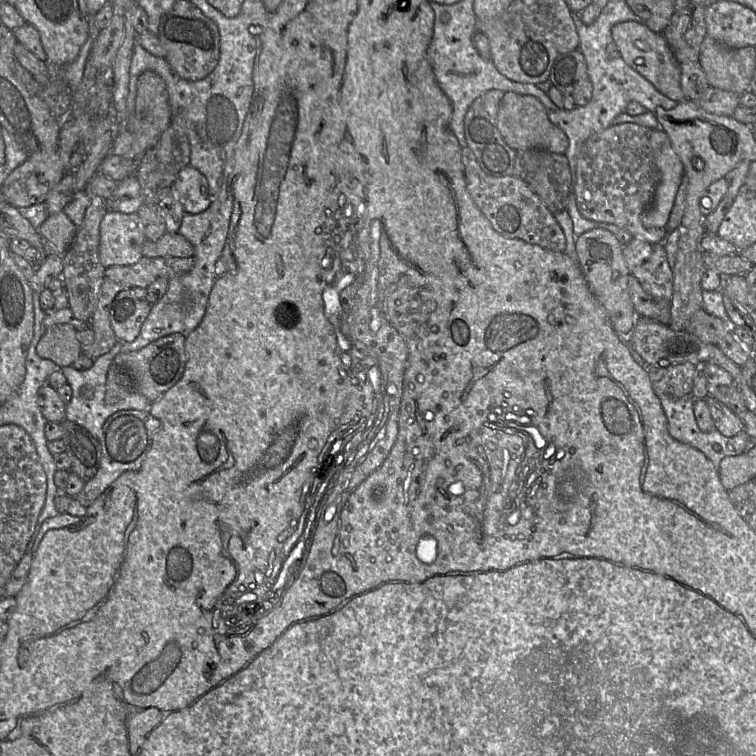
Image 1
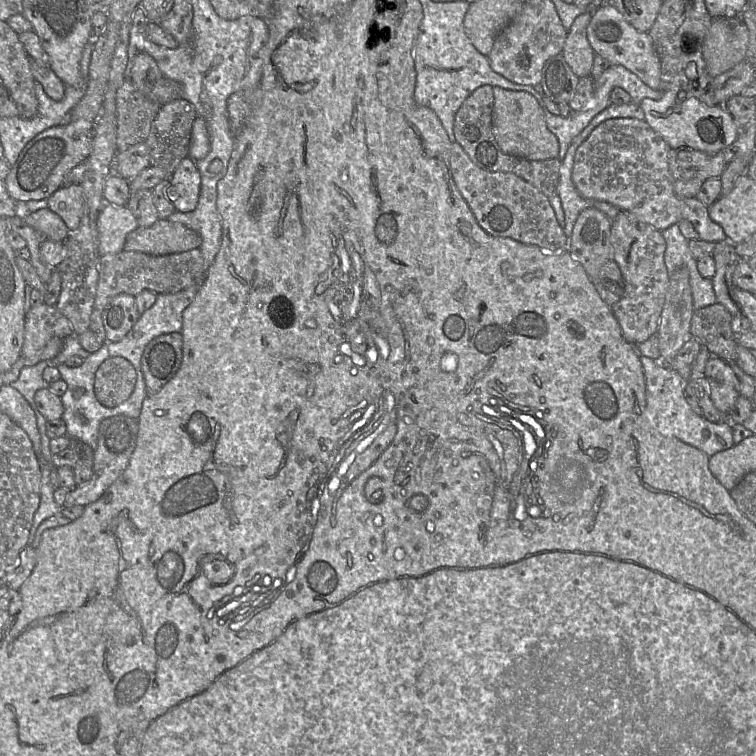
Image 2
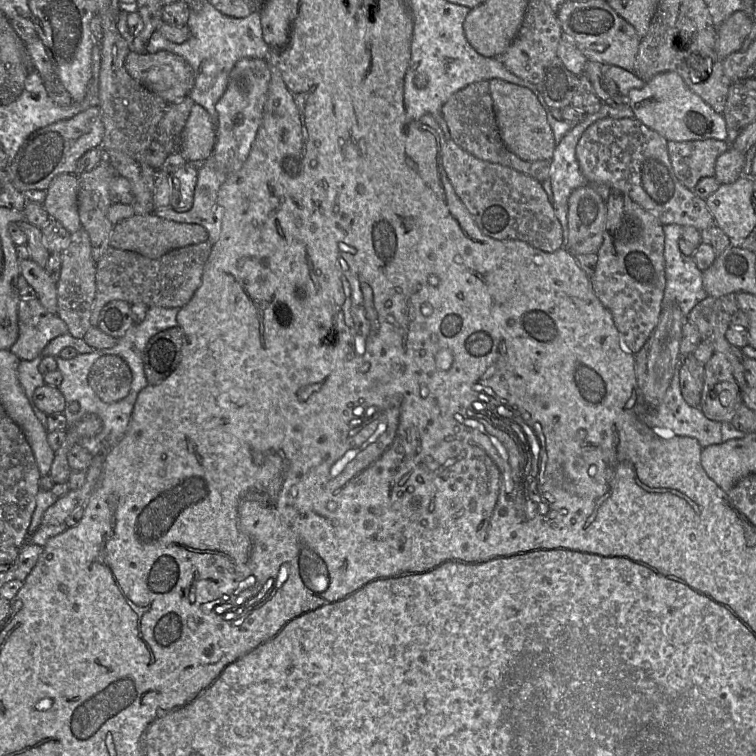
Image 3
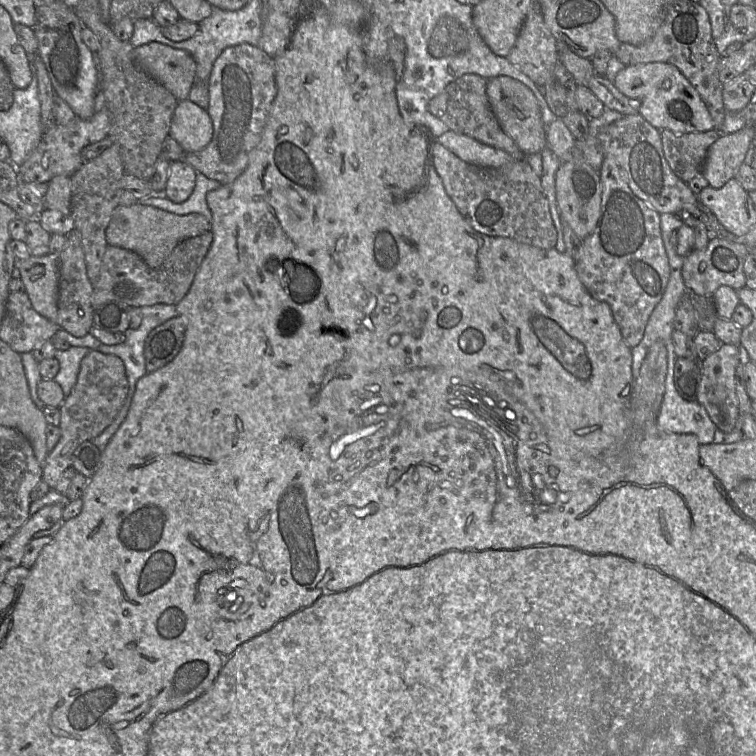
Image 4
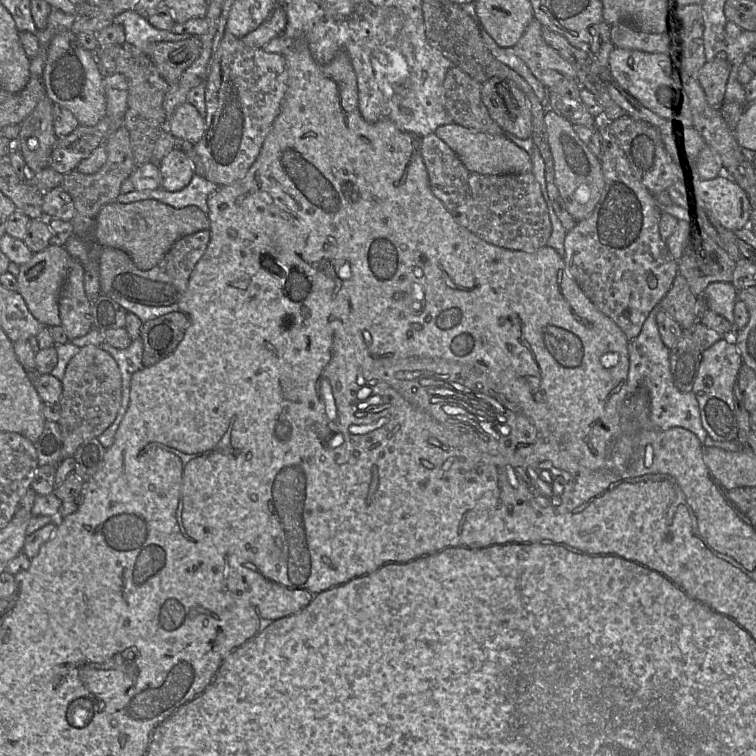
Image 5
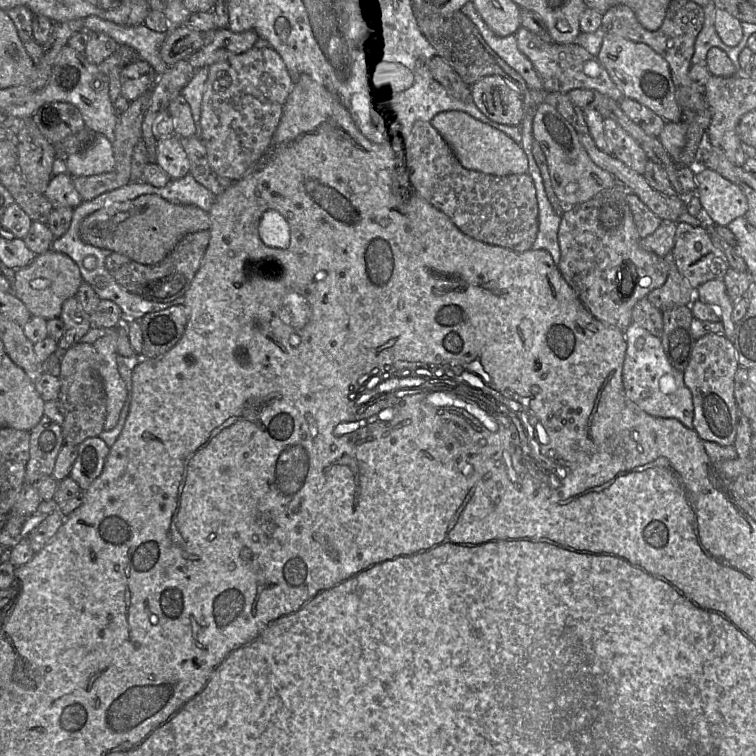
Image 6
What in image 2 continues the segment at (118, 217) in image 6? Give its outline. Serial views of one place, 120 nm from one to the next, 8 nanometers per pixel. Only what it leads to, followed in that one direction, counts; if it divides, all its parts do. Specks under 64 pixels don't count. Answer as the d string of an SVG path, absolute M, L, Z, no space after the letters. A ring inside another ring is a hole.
M158 219L150 227L138 227L130 232L124 250L152 256L181 253L201 245L200 236L185 225Z

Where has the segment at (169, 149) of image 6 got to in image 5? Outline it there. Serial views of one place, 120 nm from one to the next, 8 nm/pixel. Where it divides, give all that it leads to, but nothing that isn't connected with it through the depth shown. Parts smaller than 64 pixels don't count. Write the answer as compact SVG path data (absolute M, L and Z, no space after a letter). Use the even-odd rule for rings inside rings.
M173 149L159 163L162 187L169 192L185 188L194 175L191 159L183 152Z

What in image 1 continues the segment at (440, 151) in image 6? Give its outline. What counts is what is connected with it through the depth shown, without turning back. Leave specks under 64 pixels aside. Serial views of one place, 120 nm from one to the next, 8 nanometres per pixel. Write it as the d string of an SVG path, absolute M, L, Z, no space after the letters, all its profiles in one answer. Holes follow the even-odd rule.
M469 146L462 148L462 160L469 192L497 233L508 239L520 239L549 250L565 251L566 237L563 230L529 184L515 176L496 177L487 174Z

